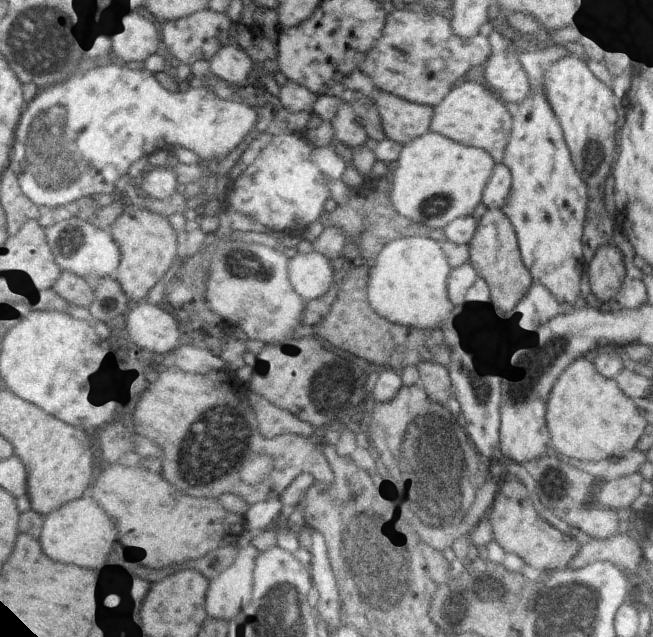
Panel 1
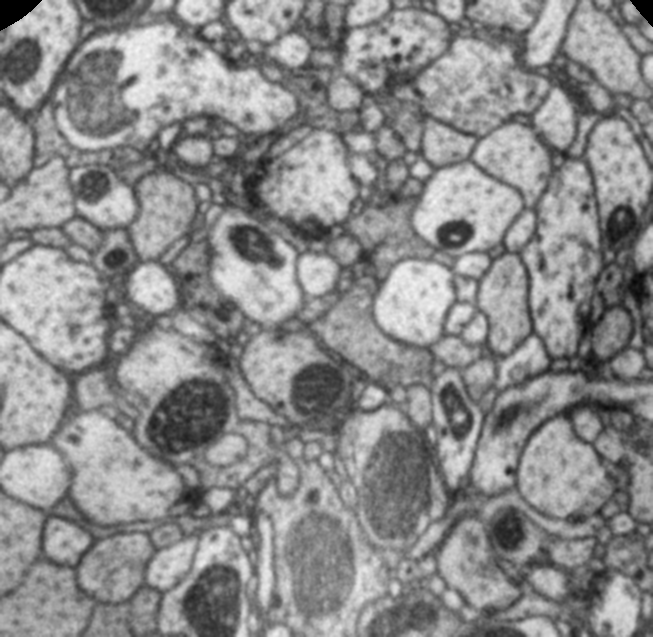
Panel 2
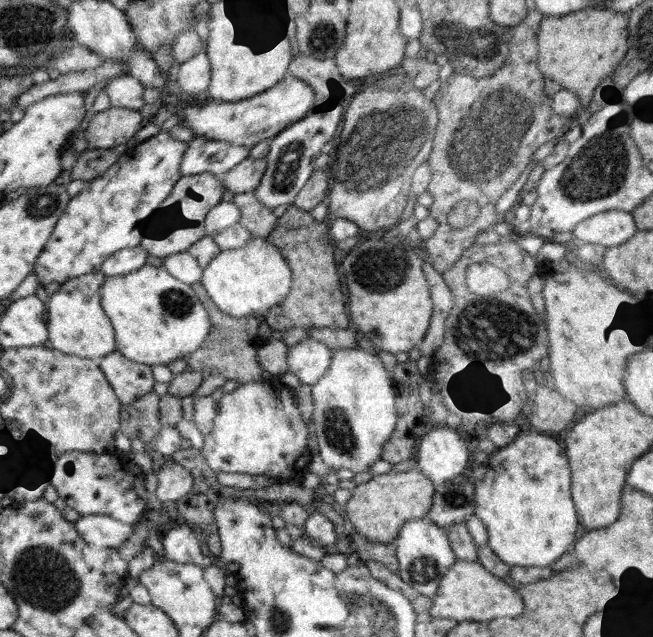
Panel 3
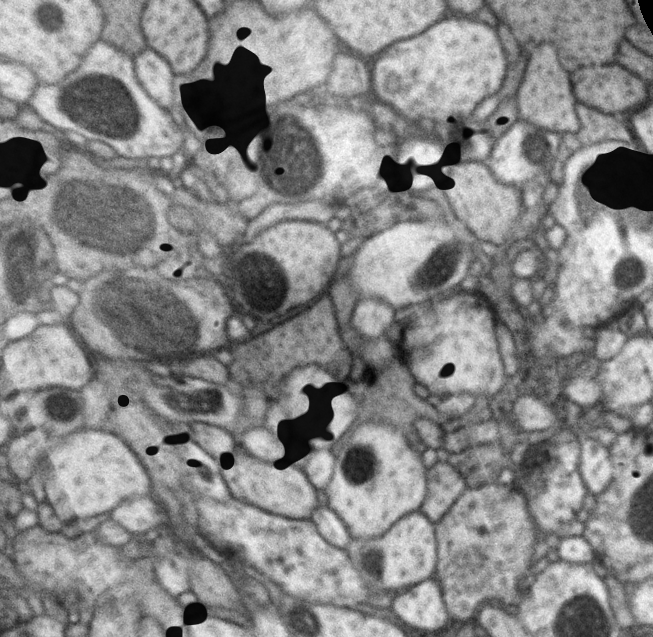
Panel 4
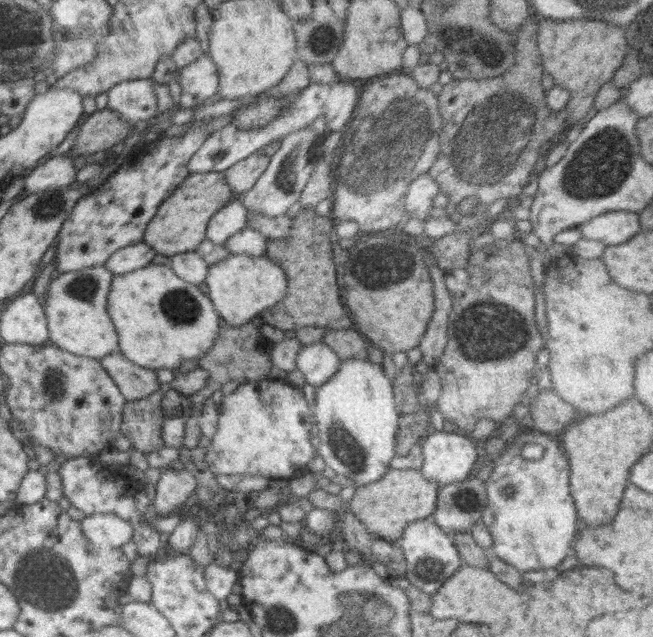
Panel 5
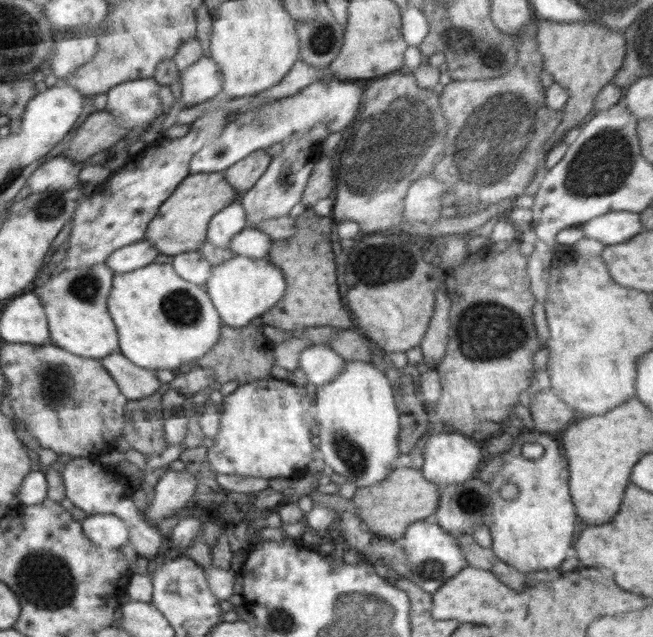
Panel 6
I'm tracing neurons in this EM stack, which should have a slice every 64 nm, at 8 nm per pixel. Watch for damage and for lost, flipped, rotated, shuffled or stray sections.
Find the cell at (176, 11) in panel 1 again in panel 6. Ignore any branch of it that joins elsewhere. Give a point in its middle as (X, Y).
(141, 619)

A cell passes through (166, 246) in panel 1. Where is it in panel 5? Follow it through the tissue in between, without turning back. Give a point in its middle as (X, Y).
(386, 507)

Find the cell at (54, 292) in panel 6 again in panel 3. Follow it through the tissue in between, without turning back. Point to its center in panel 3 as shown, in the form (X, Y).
(77, 325)

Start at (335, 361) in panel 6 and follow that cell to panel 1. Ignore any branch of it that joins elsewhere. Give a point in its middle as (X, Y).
(311, 274)

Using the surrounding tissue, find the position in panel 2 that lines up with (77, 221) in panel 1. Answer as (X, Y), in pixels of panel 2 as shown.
(105, 168)

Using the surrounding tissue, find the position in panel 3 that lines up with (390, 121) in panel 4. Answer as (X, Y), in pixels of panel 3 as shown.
(496, 439)

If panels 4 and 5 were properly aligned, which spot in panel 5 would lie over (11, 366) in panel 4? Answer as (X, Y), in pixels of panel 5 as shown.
(376, 3)

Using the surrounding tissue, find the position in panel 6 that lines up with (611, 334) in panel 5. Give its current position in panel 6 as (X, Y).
(611, 334)

